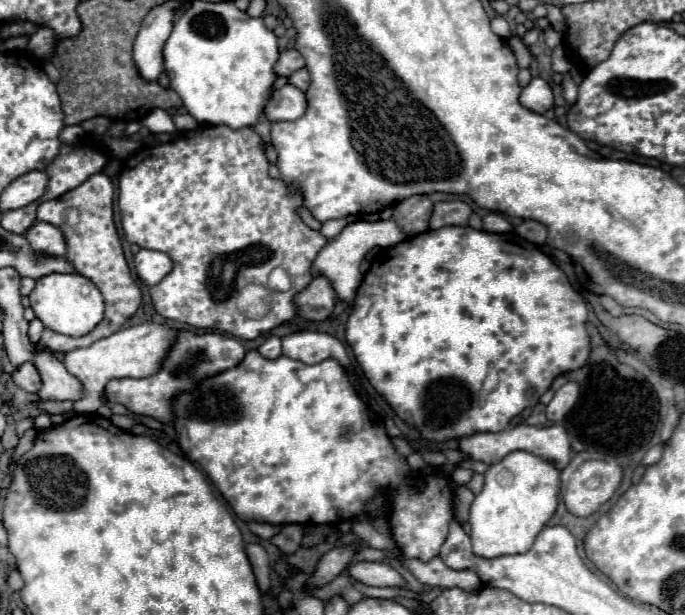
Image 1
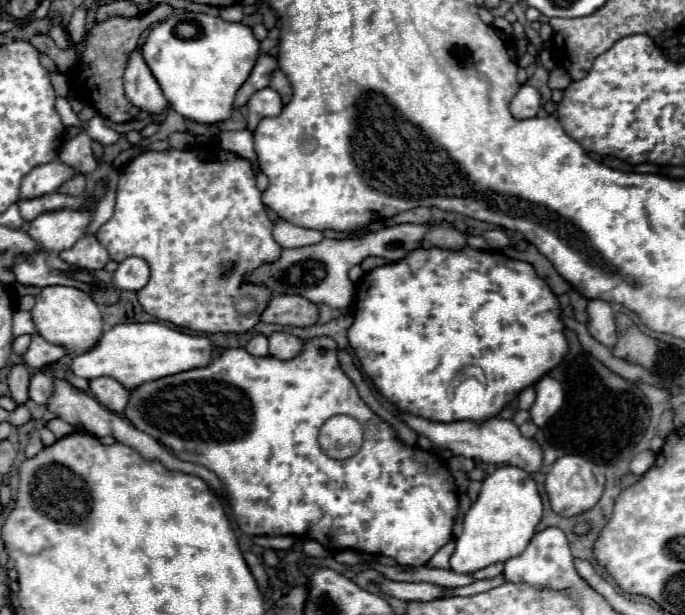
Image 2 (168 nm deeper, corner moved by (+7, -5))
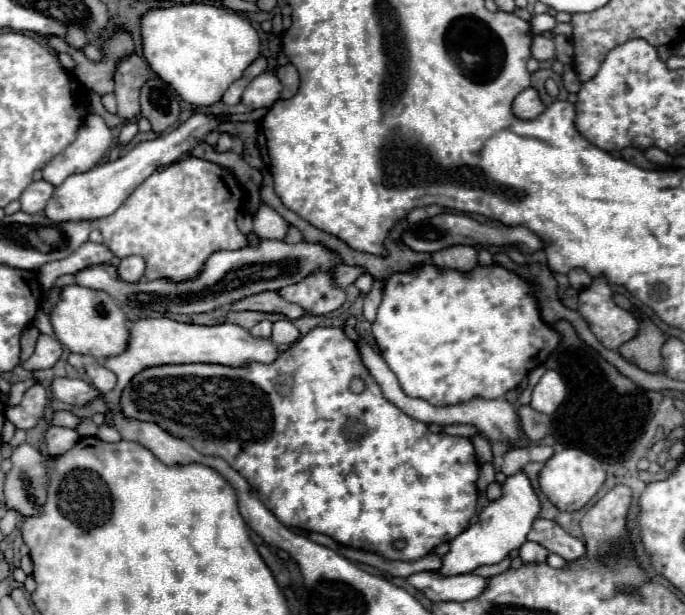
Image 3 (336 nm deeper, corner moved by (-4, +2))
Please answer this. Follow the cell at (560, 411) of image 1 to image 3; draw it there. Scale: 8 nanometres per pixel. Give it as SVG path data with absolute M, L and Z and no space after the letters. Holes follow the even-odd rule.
M546 371L532 391L530 407L540 413L552 415L560 407L564 397L566 397L566 385L562 377L556 371Z

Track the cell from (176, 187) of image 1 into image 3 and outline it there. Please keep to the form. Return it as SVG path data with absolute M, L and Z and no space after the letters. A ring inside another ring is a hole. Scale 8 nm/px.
M186 157L164 167L164 171L154 171L112 215L96 221L104 243L120 259L128 255L144 257L148 281L168 279L180 283L196 279L204 271L204 265L212 253L248 247L248 237L236 225L236 215L240 212L244 192L238 181L234 180L232 187L224 183L224 179L230 175L230 169L198 157Z

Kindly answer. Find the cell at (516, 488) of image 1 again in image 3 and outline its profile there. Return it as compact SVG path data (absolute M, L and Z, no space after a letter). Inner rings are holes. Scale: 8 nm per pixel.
M524 471L506 477L506 481L502 483L502 495L490 501L478 515L478 521L450 543L450 551L442 557L442 569L438 573L460 575L472 573L480 565L500 563L512 549L520 549L526 543L526 535L538 519L538 513L540 499L530 483L530 477Z

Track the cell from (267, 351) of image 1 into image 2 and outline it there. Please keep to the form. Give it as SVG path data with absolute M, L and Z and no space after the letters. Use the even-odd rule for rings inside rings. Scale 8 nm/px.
M257 334L257 336L253 336L253 338L247 342L245 350L247 350L249 354L253 354L253 356L267 356L267 354L269 354L267 336L263 336L263 334Z

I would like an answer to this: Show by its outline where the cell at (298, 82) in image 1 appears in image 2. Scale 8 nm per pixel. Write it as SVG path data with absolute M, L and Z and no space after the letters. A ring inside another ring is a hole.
M275 70L275 72L273 72L269 86L279 92L279 96L281 96L281 100L283 100L285 104L291 100L291 84L289 84L289 80L285 78L285 74L283 74L281 70Z

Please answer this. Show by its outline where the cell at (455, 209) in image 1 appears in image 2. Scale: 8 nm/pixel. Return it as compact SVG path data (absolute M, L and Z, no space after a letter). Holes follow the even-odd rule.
M435 224L429 230L429 236L423 240L423 248L443 248L443 250L461 250L465 248L467 240L459 230L449 224Z

